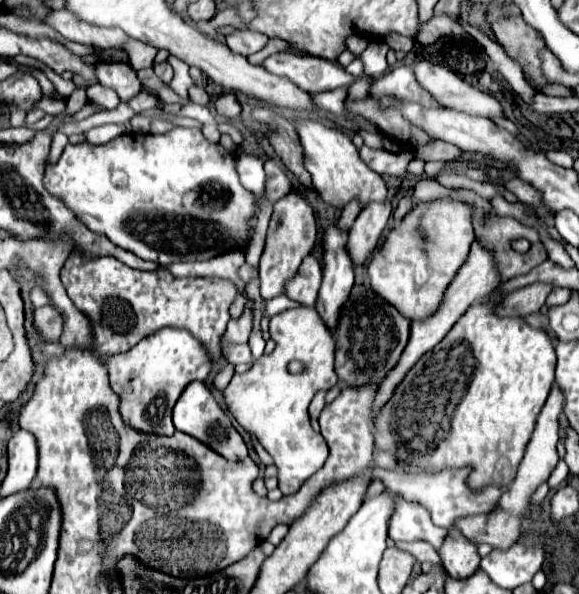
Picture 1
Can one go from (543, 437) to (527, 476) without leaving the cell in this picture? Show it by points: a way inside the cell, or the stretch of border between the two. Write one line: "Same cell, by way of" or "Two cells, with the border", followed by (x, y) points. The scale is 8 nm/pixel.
Same cell, by way of (540, 457)

